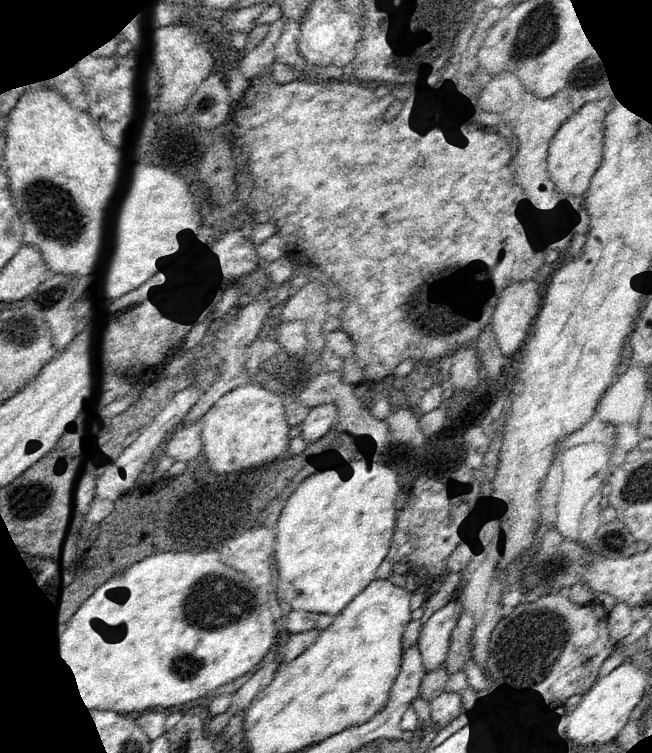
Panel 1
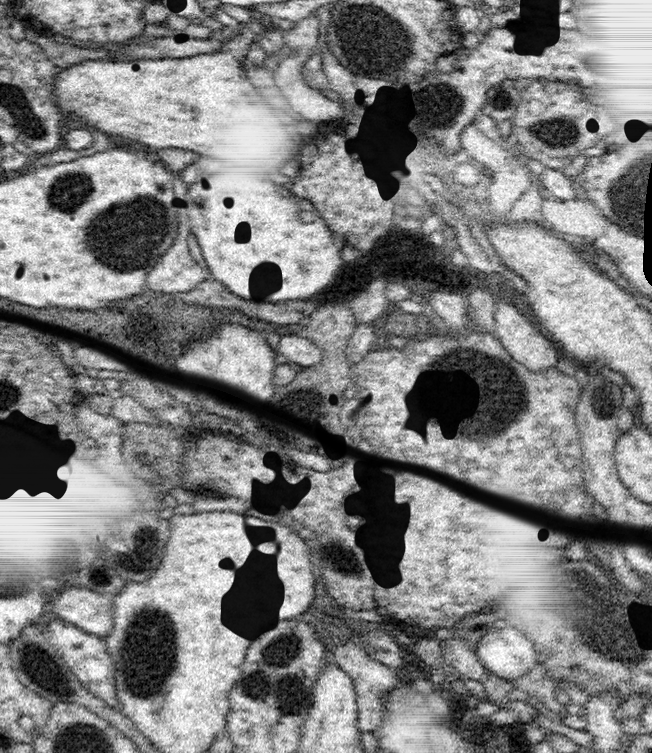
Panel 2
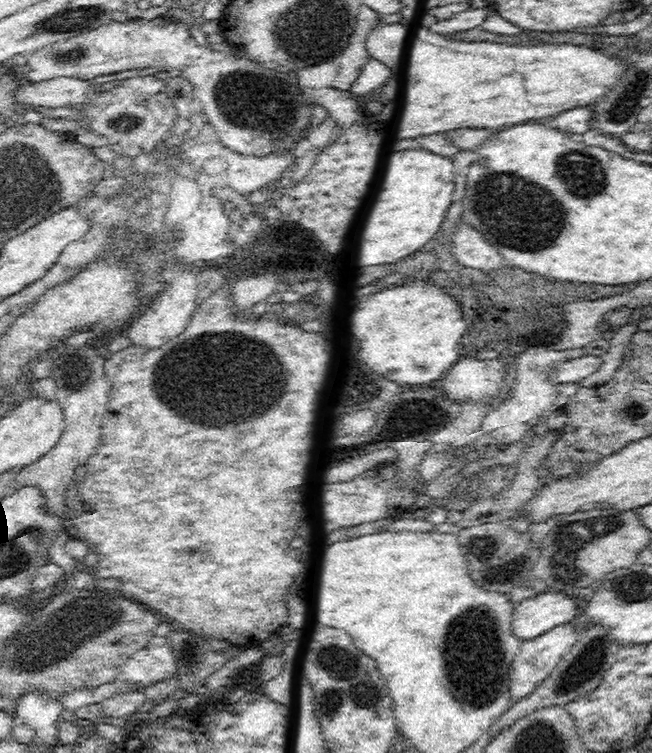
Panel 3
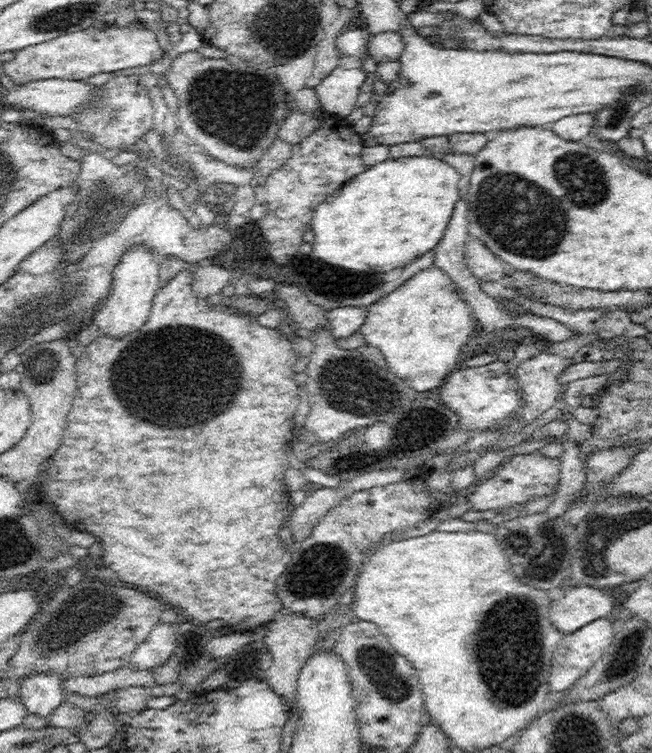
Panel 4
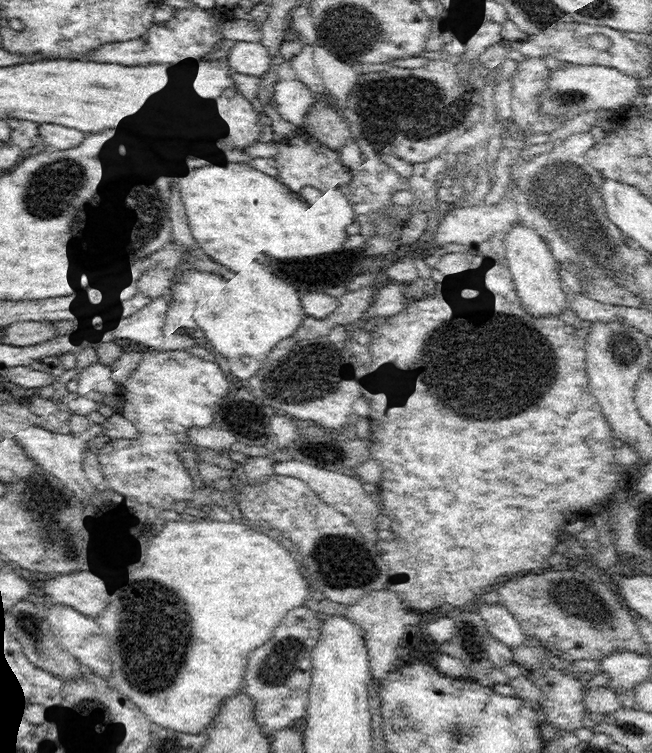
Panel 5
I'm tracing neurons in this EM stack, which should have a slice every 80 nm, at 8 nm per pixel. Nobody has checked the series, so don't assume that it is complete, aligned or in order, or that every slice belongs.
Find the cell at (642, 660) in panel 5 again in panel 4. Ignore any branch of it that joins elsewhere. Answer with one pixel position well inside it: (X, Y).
(40, 693)

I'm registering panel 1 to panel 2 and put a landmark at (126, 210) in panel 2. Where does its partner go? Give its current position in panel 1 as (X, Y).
(226, 625)

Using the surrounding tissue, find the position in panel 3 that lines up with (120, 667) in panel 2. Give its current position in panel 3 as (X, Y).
(498, 676)

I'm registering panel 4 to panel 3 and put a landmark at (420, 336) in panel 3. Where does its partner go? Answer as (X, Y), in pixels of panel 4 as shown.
(428, 344)

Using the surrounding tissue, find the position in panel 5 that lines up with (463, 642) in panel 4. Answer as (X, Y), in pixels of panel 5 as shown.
(202, 632)

